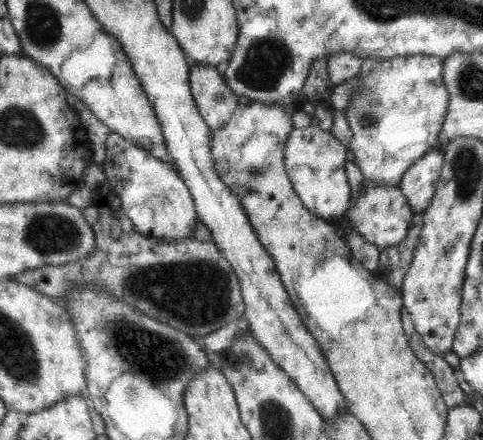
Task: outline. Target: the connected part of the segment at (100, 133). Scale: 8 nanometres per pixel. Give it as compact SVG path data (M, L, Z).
M67 93L67 102L71 104L72 109L80 116L81 124L85 126L89 146L91 146L91 150L93 150L93 163L101 165L107 149L105 141L107 141L107 135L111 133L111 130L109 130L109 127L101 122L101 120L89 110L87 104L83 103L77 96Z

